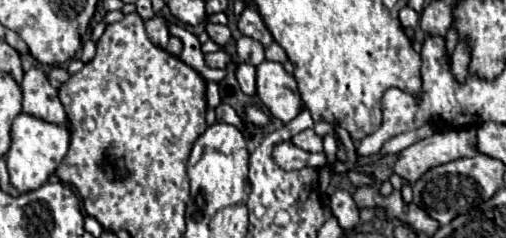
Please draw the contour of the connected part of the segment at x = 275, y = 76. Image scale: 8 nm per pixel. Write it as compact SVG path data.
M263 60L255 70L257 98L269 108L275 118L283 120L285 124L293 120L303 106L295 78L287 74L279 62Z

